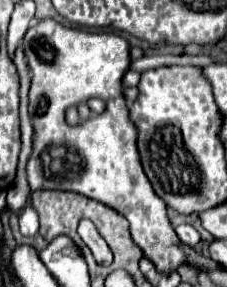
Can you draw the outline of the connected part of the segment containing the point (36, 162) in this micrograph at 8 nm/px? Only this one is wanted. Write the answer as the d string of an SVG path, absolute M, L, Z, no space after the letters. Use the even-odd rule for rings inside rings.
M41 19L23 39L23 53L31 69L29 117L35 129L33 151L27 161L31 191L61 189L75 191L119 211L131 223L131 237L159 271L177 269L185 261L177 247L177 235L167 219L165 203L159 199L143 173L137 153L137 133L129 121L127 103L121 93L121 77L129 67L129 43L113 33L87 33L63 27L53 19ZM91 97L105 101L105 111L81 121L77 127L65 123L65 109Z

